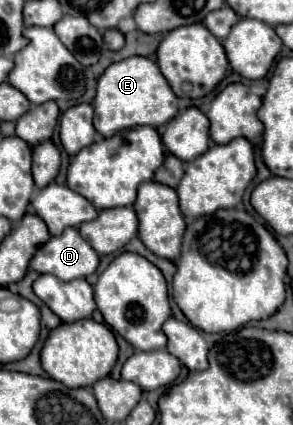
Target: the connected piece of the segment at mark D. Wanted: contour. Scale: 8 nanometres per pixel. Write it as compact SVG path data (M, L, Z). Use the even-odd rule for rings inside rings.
M66 228L62 236L52 236L30 260L30 268L40 274L52 274L62 282L86 278L96 272L100 256L80 236L78 228Z

